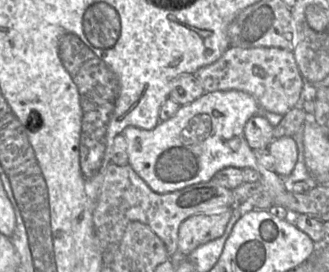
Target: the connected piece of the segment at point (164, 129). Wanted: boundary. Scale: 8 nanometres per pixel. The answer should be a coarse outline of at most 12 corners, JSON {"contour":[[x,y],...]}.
{"contour":[[243,91],[204,93],[121,134],[159,194],[260,166]]}

